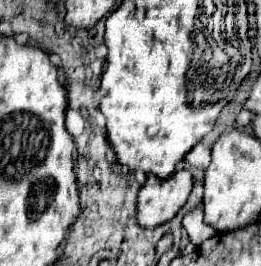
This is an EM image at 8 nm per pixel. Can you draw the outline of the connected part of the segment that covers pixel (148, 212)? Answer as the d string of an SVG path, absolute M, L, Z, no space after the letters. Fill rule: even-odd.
M186 169L176 171L168 179L158 179L148 175L148 181L138 193L138 225L144 229L154 229L170 221L178 209L186 203L192 191L192 175Z

